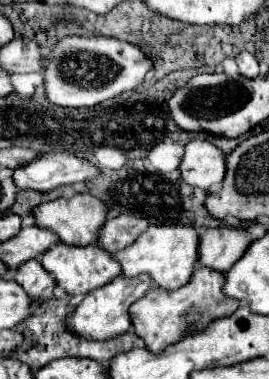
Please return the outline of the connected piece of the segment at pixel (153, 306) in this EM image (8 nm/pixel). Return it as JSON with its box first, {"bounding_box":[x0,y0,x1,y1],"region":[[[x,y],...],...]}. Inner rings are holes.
{"bounding_box":[129,265,241,353],"region":[[[199,265],[195,269],[191,281],[179,289],[173,289],[173,291],[167,291],[161,287],[149,289],[147,295],[141,297],[137,303],[133,303],[133,307],[129,311],[137,335],[141,339],[145,339],[147,349],[153,349],[157,353],[163,347],[167,347],[169,343],[175,343],[177,339],[181,339],[181,335],[185,335],[185,331],[187,331],[185,323],[193,323],[197,327],[207,327],[207,323],[211,323],[213,319],[229,317],[241,305],[241,301],[227,297],[223,293],[223,285],[225,285],[223,273],[209,269],[205,265]]]}

